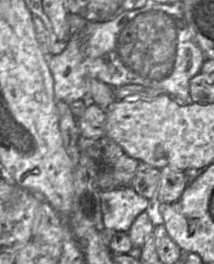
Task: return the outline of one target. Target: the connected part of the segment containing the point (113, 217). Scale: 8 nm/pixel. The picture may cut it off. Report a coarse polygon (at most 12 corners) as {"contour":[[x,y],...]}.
{"contour":[[131,186],[100,191],[105,229],[128,232],[151,201]]}

